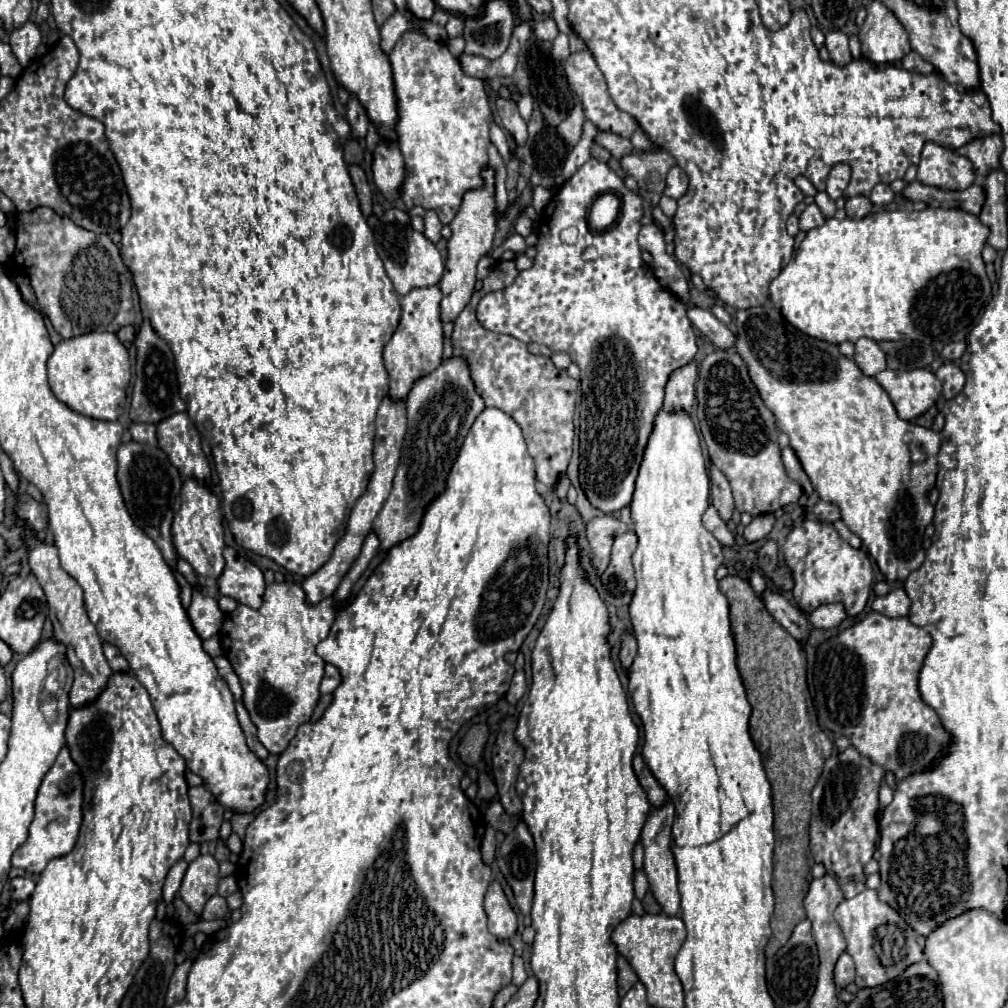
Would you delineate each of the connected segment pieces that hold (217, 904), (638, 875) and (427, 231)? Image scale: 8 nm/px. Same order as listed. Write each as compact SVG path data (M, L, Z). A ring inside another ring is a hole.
M214 895L208 899L206 907L204 907L204 913L202 913L202 919L204 921L214 921L214 919L222 919L226 913L228 913L228 903L224 897L220 895Z
M636 869L636 871L634 871L634 895L636 895L638 899L642 899L646 891L648 891L646 873L644 873L642 869Z
M426 211L426 215L424 215L424 237L432 243L438 243L442 237L440 229L442 229L442 223L440 223L438 215L434 211Z

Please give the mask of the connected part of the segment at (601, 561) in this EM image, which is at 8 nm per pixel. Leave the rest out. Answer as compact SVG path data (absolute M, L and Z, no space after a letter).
M600 515L586 523L586 537L592 551L590 561L598 575L602 575L610 563L612 539L624 531L628 531L628 525L612 515Z

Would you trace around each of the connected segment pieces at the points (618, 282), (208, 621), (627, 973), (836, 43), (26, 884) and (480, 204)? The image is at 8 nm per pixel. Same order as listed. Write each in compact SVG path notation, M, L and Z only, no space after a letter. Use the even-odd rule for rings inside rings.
M590 159L586 161L564 185L562 189L554 195L554 199L546 205L546 209L540 213L538 217L538 245L536 245L536 257L534 257L534 265L526 271L522 271L516 281L502 289L502 291L494 291L494 293L488 293L480 299L478 303L478 309L476 309L476 315L478 315L478 321L484 329L488 331L494 331L494 333L506 333L506 335L512 335L516 337L518 341L522 343L540 343L540 345L546 345L548 349L552 349L554 353L556 351L564 351L570 355L572 363L576 363L580 367L580 373L582 373L582 411L580 411L580 487L582 491L586 493L586 499L592 503L592 507L596 507L598 511L602 513L614 513L614 511L620 511L624 507L630 505L632 501L632 493L634 493L634 481L636 481L636 475L638 475L638 469L640 469L640 463L642 463L642 455L644 455L644 449L646 449L646 443L648 443L648 437L652 433L652 427L654 427L654 419L658 415L658 411L662 409L662 401L664 401L664 385L666 381L670 379L672 371L688 365L696 353L698 353L698 345L696 345L696 335L694 335L694 329L686 317L686 307L684 303L672 293L668 291L666 287L662 287L658 283L658 279L654 277L652 269L642 261L640 257L640 247L638 247L638 231L640 231L640 219L642 219L642 199L638 197L638 193L630 191L624 181L602 161L598 159ZM602 193L618 193L622 197L622 209L620 209L620 219L616 223L616 227L610 227L606 231L592 231L588 227L588 219L586 219L586 211L590 209L592 201L602 195Z
M194 589L192 605L188 607L188 619L200 639L210 639L220 631L224 623L224 613L218 609L216 599Z
M618 957L618 995L624 997L626 991L638 981L634 969L626 963L624 957Z
M830 31L826 35L826 49L830 53L830 59L836 65L848 65L852 61L852 55L848 49L848 37L842 31Z
M16 877L10 881L10 897L14 901L26 901L30 899L34 891L34 881L28 879L28 877Z
M488 167L482 171L484 175L484 187L476 189L476 191L468 191L464 195L462 207L458 211L458 215L454 217L454 221L450 223L452 229L452 237L448 239L448 259L446 259L446 269L444 269L444 277L440 281L440 291L442 291L442 301L440 301L440 311L442 311L442 321L444 323L454 323L456 317L462 313L462 309L468 305L472 293L474 293L474 285L476 285L476 263L480 261L480 257L484 257L490 247L492 247L492 239L494 239L494 231L496 231L496 217L494 217L494 171Z

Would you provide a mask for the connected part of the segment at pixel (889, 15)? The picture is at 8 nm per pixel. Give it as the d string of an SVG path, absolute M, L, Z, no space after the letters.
M870 1L866 9L868 17L858 33L862 57L872 63L900 61L910 51L906 29L884 3Z

